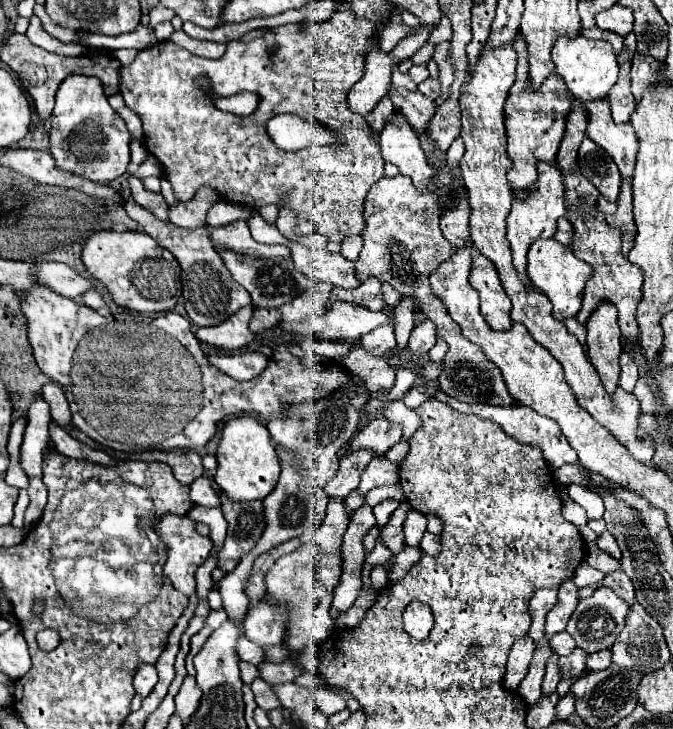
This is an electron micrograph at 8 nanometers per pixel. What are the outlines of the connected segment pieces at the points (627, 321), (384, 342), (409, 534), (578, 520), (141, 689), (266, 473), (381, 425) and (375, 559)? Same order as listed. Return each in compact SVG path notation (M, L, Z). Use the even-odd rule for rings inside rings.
M570 210L570 224L574 226L572 238L572 252L592 266L592 276L586 282L582 310L578 312L578 320L586 322L592 310L602 302L608 300L618 308L618 324L628 342L636 342L638 338L638 324L636 324L636 306L642 297L643 272L634 266L628 258L620 252L620 230L612 228L606 222L606 214L598 210Z
M386 322L386 326L378 326L364 338L360 338L360 346L372 352L374 356L384 356L392 348L396 348L396 336L394 336L394 326L396 322Z
M410 510L406 520L404 520L404 542L406 542L406 546L418 546L424 532L426 532L426 516Z
M566 500L566 502L564 502L564 506L562 506L562 516L564 516L568 522L572 522L576 528L582 528L582 526L588 524L586 510L584 510L580 504L572 502L572 500Z
M142 664L138 666L138 672L134 676L134 689L140 696L148 696L150 690L158 682L158 670L154 664Z
M254 416L232 418L224 424L216 450L216 460L218 470L214 474L214 482L228 494L230 500L262 500L274 490L280 476L280 464L270 442L270 434L266 426L260 424Z
M384 416L378 420L370 420L362 432L356 432L356 436L350 440L350 450L358 448L370 448L376 454L386 454L398 440L402 438L402 424L392 424Z
M380 538L376 540L376 548L366 556L366 562L362 566L362 584L370 588L370 570L378 564L386 564L392 558L392 552L384 548L384 544L380 544Z

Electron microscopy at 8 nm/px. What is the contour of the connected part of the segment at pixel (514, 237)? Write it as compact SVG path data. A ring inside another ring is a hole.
M538 162L538 180L530 190L526 190L524 198L518 198L518 190L512 192L512 208L506 218L508 224L508 242L512 246L512 260L514 268L518 270L518 276L522 282L530 282L526 274L526 252L530 244L538 238L552 238L556 232L556 220L566 214L566 200L564 200L564 182L562 182L562 170L558 170L558 164L550 162Z

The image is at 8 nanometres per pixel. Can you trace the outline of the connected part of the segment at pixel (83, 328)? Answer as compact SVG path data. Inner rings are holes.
M44 286L32 288L22 298L22 312L28 318L28 338L38 368L64 390L72 412L72 424L94 440L94 426L90 426L90 422L86 422L82 414L78 414L78 402L74 402L74 382L70 382L70 372L74 372L74 350L78 350L78 342L82 342L82 338L86 338L90 330L98 330L98 322L106 322L106 318L96 314L94 308L74 302L72 298L62 298L60 294L54 294Z

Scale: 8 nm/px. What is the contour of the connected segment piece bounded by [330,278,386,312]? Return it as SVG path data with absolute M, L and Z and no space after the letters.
M370 278L366 282L362 282L358 288L354 290L346 290L346 288L334 288L330 294L330 302L336 300L344 300L344 302L354 302L360 306L366 306L374 312L386 310L384 298L382 298L382 290L380 290L382 282L378 278Z

